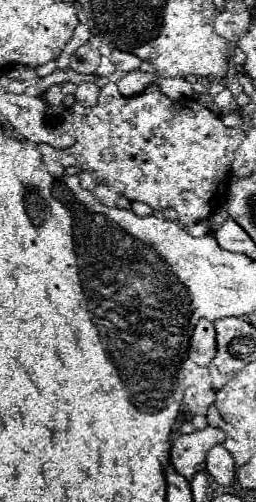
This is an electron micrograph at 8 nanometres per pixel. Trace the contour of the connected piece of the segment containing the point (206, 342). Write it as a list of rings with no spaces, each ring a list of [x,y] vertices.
[[[201,319],[193,329],[189,359],[197,365],[209,365],[215,355],[215,325],[207,319]]]

